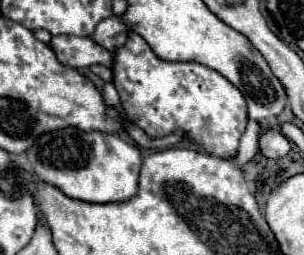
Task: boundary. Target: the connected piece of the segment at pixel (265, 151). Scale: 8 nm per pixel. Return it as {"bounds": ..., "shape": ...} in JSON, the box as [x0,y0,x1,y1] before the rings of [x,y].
{"bounds":[258,129,286,159],"shape":[[[264,129],[258,139],[258,149],[268,159],[280,159],[286,155],[286,137],[276,129]]]}

